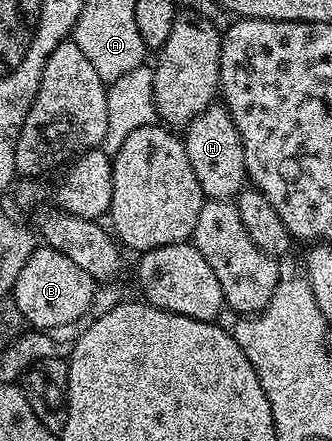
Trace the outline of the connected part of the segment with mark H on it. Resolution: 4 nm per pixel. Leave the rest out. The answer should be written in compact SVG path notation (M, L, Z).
M210 106L198 114L184 129L183 143L187 150L187 162L191 162L191 170L195 170L202 197L232 201L246 187L243 146L233 119L224 106Z

